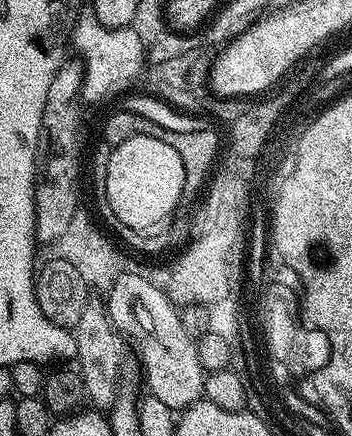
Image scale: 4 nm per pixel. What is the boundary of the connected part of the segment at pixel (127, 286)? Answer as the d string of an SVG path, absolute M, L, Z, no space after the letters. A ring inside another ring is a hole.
M127 271L116 276L108 290L110 297L105 298L105 305L110 315L116 314L118 305L130 305L116 321L126 328L132 340L138 341L138 361L150 388L149 396L160 399L160 403L175 411L185 411L203 400L207 372L200 363L198 343L184 329L182 314L171 301L169 292L163 286L161 289L153 285L146 277Z

